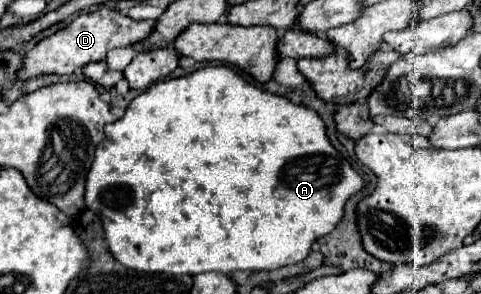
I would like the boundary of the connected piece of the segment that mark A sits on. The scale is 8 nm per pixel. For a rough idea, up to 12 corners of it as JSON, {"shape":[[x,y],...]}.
{"shape":[[228,66],[154,82],[86,176],[138,272],[274,270],[362,176]]}

